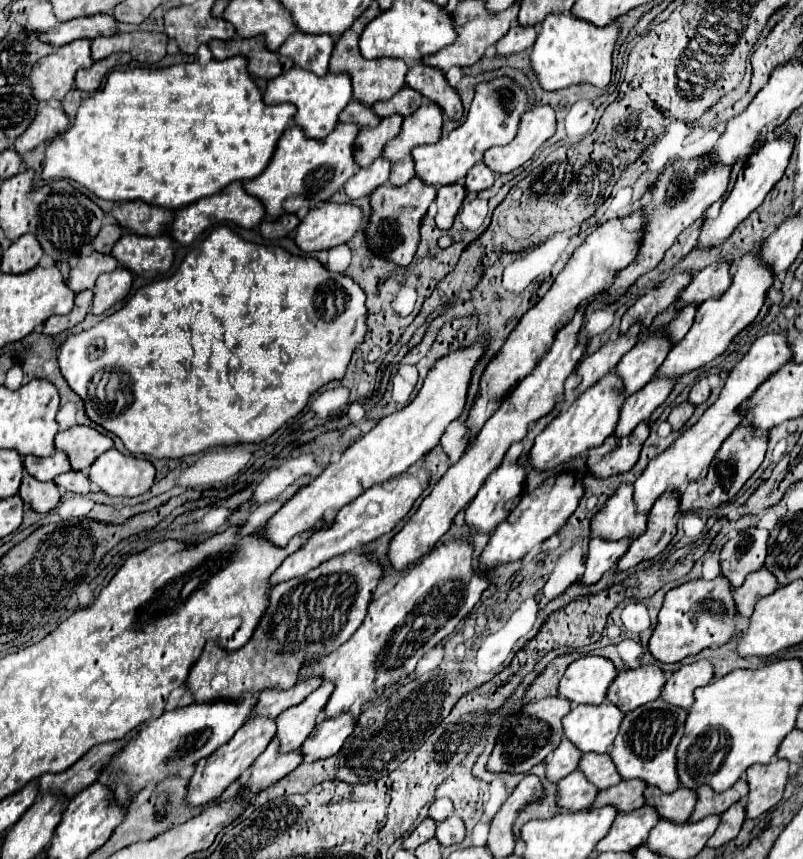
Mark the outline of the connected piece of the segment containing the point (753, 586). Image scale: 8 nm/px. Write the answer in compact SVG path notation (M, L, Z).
M758 570L746 576L744 584L734 590L734 602L736 602L736 612L744 618L750 618L752 606L756 604L758 598L764 598L776 590L776 578L768 574L768 570Z

